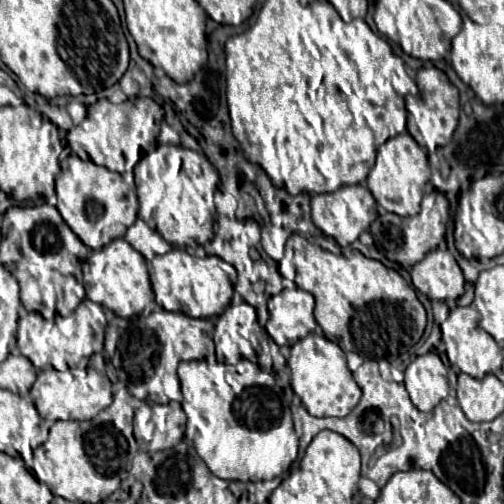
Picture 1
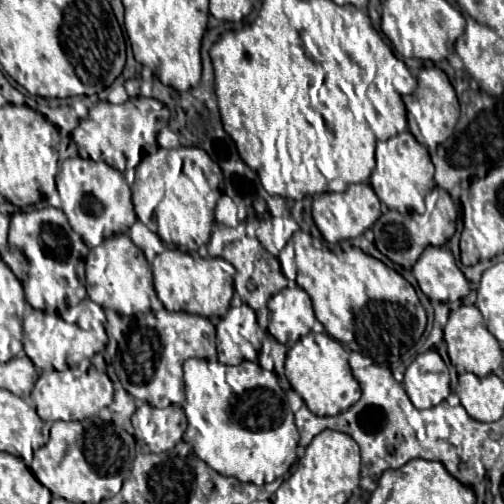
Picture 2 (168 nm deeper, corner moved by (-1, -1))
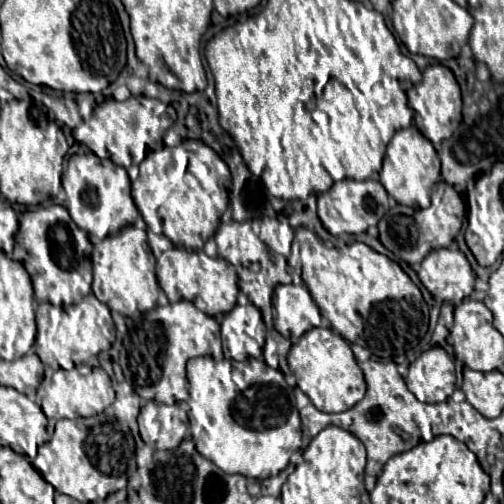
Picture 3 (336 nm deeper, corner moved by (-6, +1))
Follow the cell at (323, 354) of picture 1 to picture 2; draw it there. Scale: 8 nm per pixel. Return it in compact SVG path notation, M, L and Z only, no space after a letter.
M308 333L286 355L286 377L292 389L316 415L338 415L360 399L358 381L348 365L348 351L328 333Z

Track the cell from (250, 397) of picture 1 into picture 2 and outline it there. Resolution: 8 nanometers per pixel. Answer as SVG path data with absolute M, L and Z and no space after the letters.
M190 358L184 363L184 385L187 429L183 439L192 445L194 453L208 463L214 471L226 477L236 477L242 483L272 483L290 471L296 461L298 429L294 425L294 413L288 407L286 395L278 385L272 371L264 371L257 362L244 361L242 365L228 366L209 359Z

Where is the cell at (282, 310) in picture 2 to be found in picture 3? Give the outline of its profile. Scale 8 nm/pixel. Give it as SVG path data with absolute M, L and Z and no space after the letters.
M277 285L273 293L273 308L274 308L274 327L287 339L291 339L293 343L297 343L297 339L307 333L313 327L329 327L321 323L327 321L315 305L311 293L307 291L305 285Z

